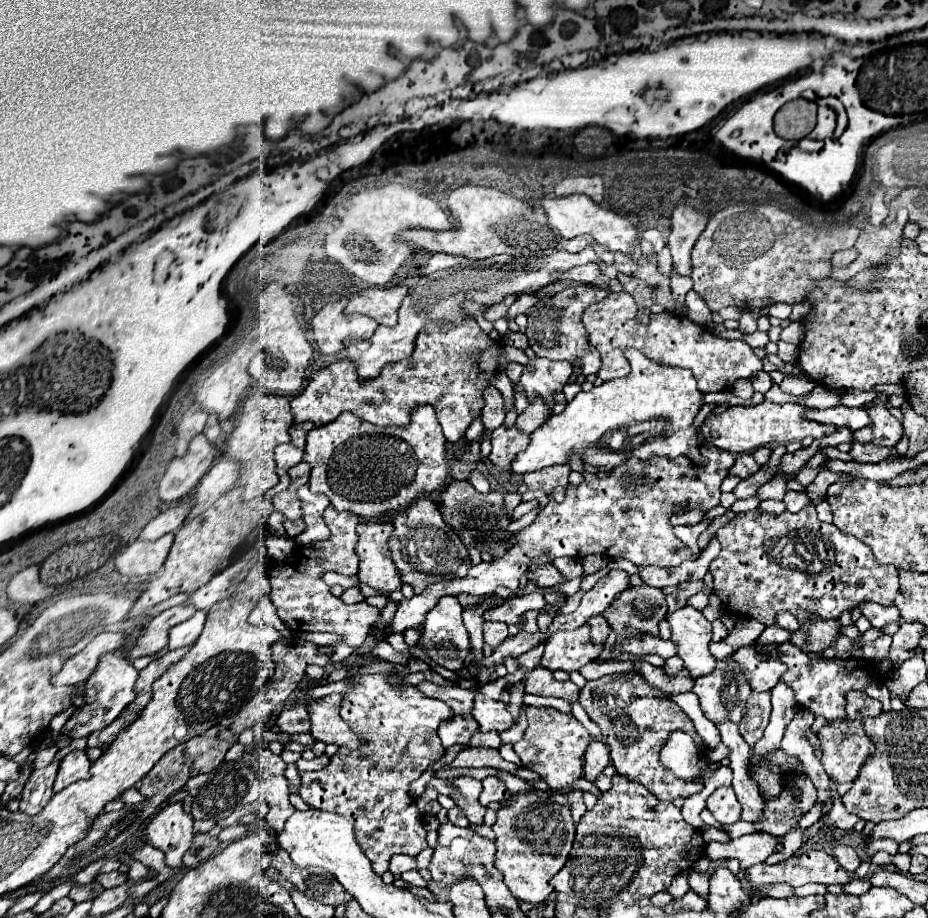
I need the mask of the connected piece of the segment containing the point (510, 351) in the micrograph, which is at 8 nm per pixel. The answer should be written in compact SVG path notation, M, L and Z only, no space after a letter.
M503 346L501 348L501 362L499 362L499 366L501 368L505 368L507 364L511 364L511 362L517 362L517 364L527 364L527 356L523 354L523 350L519 350L519 348L511 348L511 346Z

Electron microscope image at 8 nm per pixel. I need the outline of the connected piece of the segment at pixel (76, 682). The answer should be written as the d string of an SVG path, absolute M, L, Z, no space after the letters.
M103 632L99 636L95 636L79 654L71 656L63 668L51 678L53 686L81 686L85 682L85 678L89 678L93 674L93 670L97 668L97 662L103 654L107 652L115 652L121 648L121 644L125 642L123 634L111 634L111 632Z

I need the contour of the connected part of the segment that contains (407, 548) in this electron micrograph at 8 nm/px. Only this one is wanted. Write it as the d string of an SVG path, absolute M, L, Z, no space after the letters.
M415 498L413 506L397 512L393 518L393 528L395 530L389 536L391 558L397 570L401 570L401 582L409 584L415 594L421 594L429 584L439 580L455 580L467 576L471 566L469 552L461 538L443 522L439 508L429 498Z

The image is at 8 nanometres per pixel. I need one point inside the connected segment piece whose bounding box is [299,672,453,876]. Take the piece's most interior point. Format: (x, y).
(397, 725)

